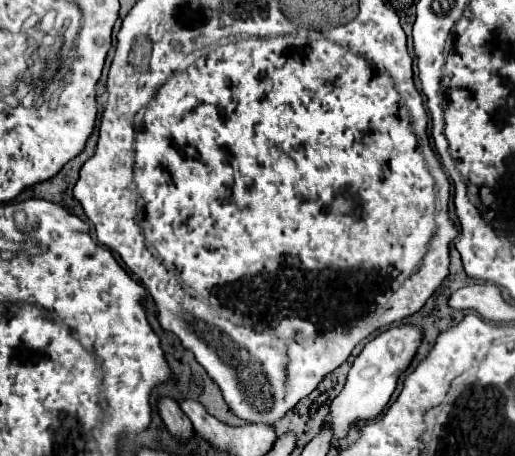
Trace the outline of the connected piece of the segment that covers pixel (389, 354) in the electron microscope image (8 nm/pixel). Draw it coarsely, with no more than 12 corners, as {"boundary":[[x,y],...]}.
{"boundary":[[419,327],[365,345],[327,415],[335,437],[377,417],[411,365]]}

